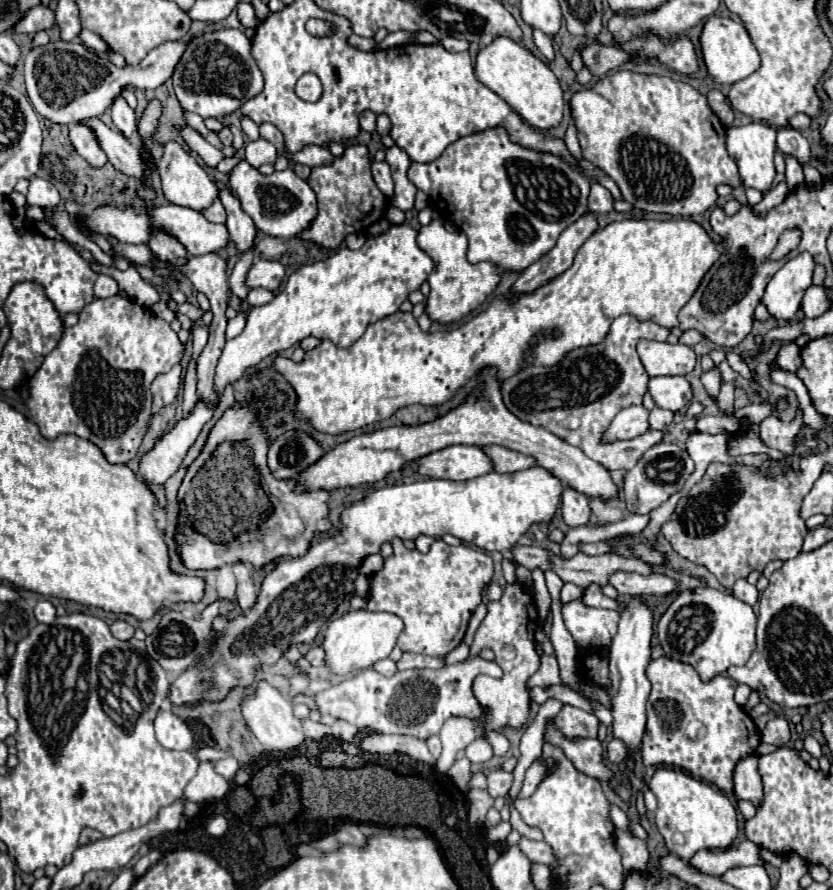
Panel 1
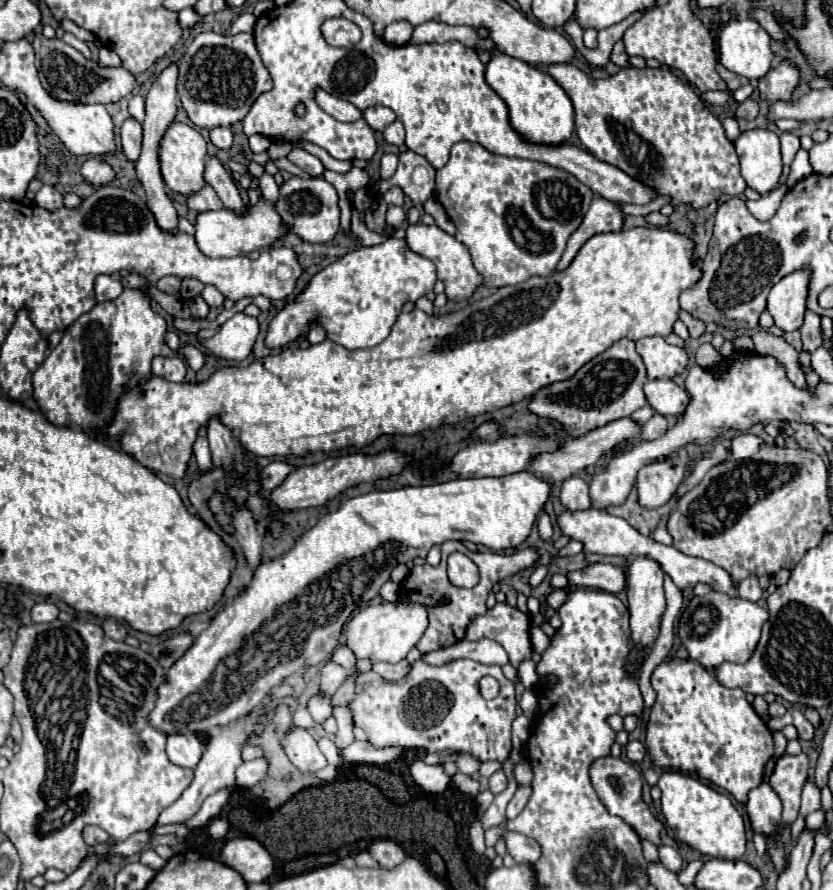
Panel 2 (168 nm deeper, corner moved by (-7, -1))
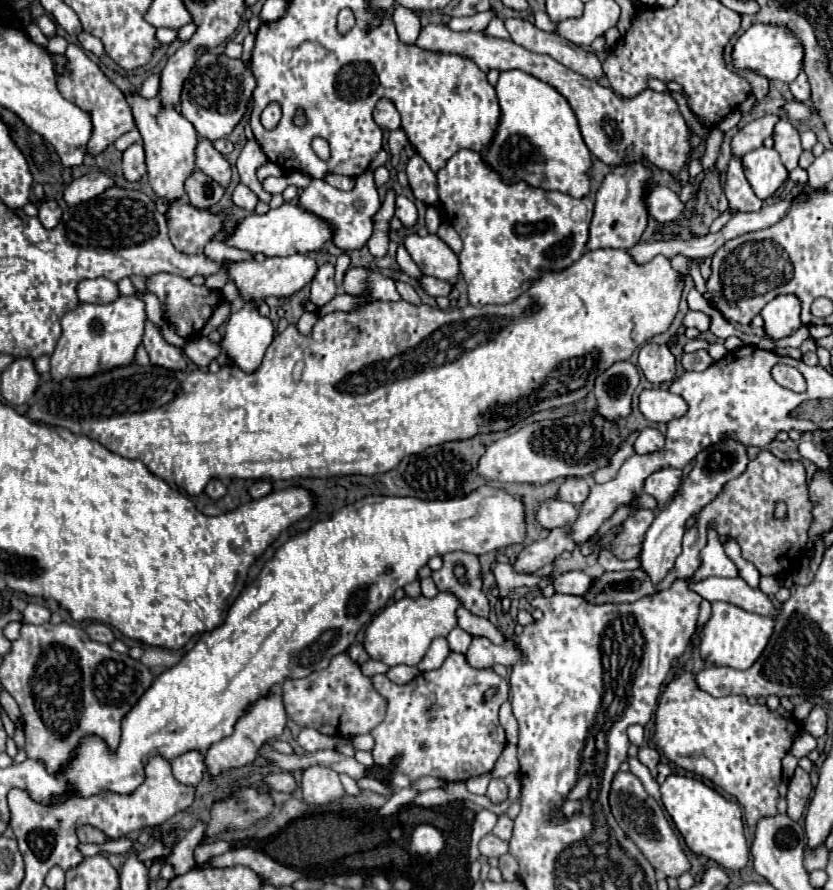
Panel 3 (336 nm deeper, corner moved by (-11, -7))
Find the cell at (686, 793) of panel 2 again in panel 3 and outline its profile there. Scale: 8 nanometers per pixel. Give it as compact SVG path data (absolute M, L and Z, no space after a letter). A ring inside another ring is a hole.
M669 775L663 781L661 801L693 853L713 859L723 869L735 871L745 867L749 859L749 847L745 839L741 809L737 803L725 799L721 793L707 787L703 781L683 775Z

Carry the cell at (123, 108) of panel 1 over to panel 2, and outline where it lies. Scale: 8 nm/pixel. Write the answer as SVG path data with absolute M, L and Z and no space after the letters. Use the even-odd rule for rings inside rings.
M129 117L121 127L121 141L123 141L123 153L129 161L137 161L141 151L141 123L133 117Z

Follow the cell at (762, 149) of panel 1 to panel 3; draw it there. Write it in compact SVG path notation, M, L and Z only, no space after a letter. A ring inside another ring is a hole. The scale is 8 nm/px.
M753 149L743 155L741 163L745 177L759 199L771 197L787 179L787 169L783 167L775 149Z

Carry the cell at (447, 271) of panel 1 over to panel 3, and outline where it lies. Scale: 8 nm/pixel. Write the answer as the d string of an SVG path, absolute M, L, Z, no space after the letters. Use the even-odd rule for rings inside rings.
M411 233L405 237L405 249L409 251L415 265L429 277L437 277L455 285L459 275L457 255L437 237L437 235L417 235Z

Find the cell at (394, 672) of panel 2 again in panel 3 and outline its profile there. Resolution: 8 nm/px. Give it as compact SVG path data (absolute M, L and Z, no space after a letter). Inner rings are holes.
M395 665L389 673L387 673L387 677L393 681L393 683L397 683L397 685L405 685L405 683L409 683L411 679L415 679L419 675L419 669L417 667L409 667L409 665Z

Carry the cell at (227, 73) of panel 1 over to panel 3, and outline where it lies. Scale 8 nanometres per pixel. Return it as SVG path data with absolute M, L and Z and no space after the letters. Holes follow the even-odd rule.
M205 51L195 67L191 69L183 93L181 93L181 113L193 123L203 139L217 141L233 131L247 111L247 103L255 89L255 77L251 65L243 65L241 59L229 59L225 55L213 55Z

